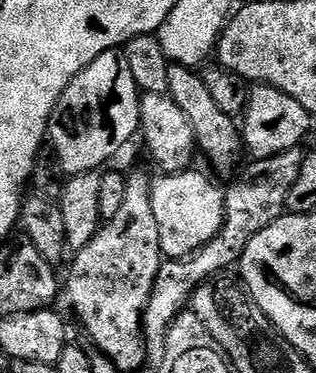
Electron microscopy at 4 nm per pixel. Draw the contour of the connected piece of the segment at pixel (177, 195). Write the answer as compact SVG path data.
M186 169L158 174L149 196L159 225L159 245L165 259L186 259L221 232L225 220L225 191L217 188L201 171Z

